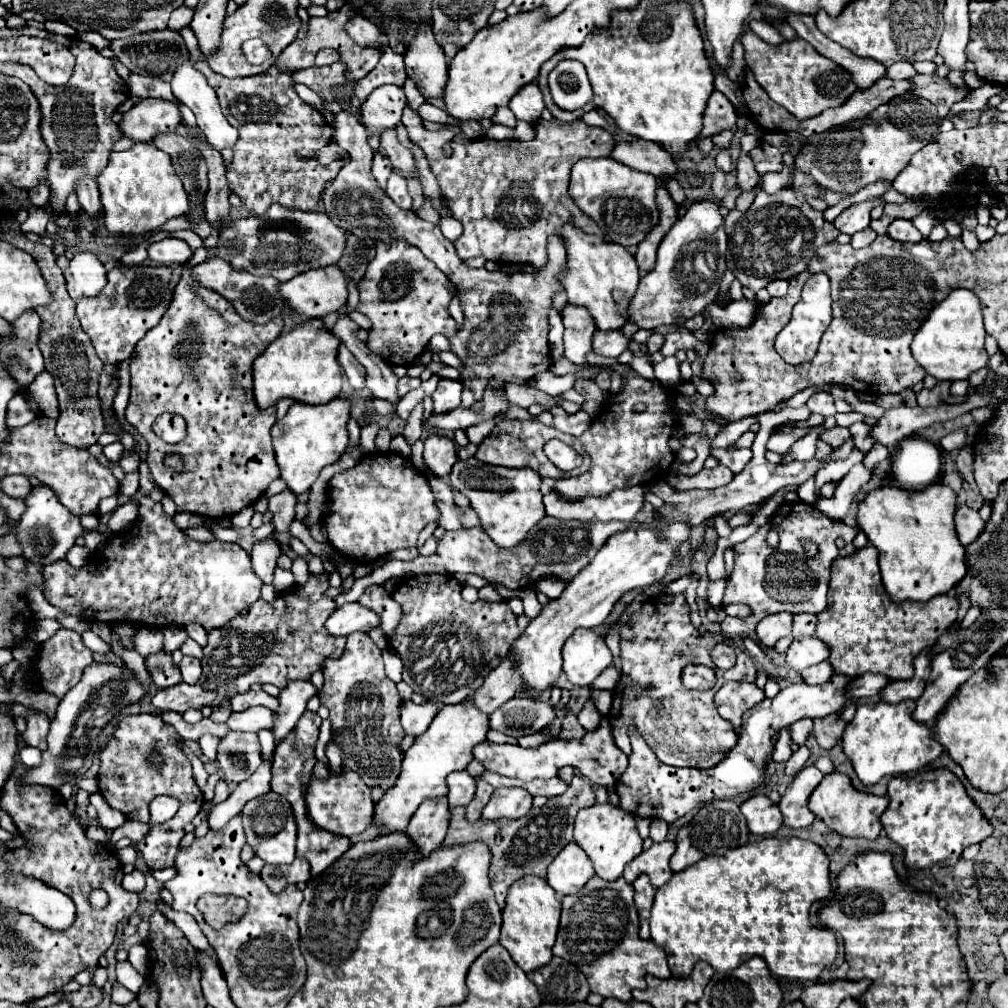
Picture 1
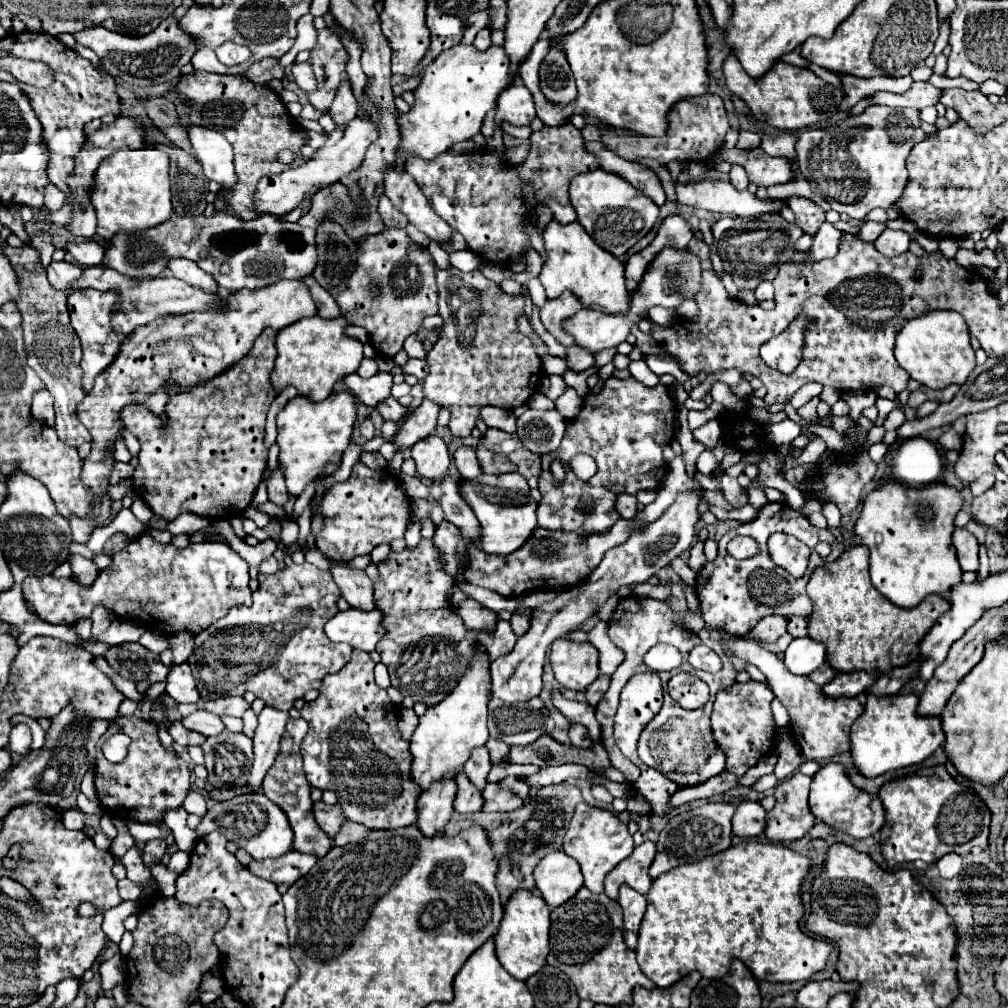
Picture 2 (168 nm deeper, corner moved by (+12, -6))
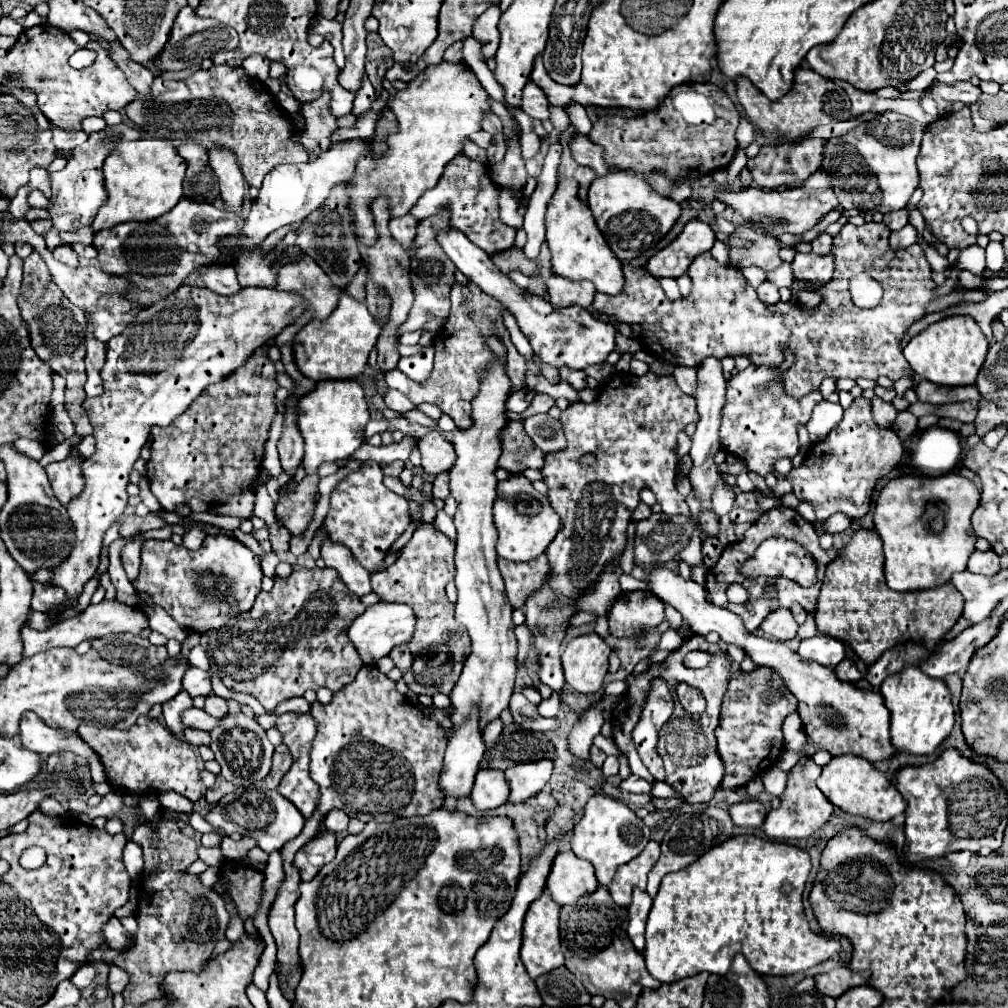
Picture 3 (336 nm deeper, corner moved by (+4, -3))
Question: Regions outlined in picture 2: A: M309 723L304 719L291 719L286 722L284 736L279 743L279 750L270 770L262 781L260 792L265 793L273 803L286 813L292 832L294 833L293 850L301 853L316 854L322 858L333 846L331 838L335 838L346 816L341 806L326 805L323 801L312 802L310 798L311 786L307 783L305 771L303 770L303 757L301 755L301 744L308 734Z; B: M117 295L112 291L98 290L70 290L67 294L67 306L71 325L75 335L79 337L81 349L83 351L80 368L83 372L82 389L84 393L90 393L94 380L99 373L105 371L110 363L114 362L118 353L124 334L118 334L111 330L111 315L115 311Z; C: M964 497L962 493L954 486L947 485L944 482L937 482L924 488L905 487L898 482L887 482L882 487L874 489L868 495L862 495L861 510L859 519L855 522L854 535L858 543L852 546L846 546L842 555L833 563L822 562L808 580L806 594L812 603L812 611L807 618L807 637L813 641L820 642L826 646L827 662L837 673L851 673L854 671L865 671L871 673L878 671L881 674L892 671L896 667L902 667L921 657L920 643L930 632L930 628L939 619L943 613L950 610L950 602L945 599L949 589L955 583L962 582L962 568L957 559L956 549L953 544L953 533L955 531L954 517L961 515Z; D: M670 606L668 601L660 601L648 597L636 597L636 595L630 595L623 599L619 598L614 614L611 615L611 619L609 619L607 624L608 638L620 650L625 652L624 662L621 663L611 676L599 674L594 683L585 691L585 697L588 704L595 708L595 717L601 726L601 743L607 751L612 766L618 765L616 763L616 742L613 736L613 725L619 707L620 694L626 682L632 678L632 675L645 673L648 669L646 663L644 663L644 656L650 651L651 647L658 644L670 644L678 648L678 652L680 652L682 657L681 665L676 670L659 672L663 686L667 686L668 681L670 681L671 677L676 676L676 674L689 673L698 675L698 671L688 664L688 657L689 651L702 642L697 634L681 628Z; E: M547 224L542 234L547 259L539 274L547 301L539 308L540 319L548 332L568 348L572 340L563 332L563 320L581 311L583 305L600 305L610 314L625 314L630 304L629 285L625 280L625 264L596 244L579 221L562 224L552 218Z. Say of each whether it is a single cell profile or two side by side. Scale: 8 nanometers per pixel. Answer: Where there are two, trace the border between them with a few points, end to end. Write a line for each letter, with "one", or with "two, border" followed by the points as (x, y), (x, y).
A: two, border (313, 802), (314, 820), (319, 828), (330, 838)
B: one
C: two, border (858, 543), (869, 552), (871, 584), (891, 602), (909, 608), (929, 594), (945, 596)
D: two, border (611, 676), (608, 687), (595, 707)
E: two, border (547, 299), (555, 298), (564, 290), (569, 289), (583, 304)

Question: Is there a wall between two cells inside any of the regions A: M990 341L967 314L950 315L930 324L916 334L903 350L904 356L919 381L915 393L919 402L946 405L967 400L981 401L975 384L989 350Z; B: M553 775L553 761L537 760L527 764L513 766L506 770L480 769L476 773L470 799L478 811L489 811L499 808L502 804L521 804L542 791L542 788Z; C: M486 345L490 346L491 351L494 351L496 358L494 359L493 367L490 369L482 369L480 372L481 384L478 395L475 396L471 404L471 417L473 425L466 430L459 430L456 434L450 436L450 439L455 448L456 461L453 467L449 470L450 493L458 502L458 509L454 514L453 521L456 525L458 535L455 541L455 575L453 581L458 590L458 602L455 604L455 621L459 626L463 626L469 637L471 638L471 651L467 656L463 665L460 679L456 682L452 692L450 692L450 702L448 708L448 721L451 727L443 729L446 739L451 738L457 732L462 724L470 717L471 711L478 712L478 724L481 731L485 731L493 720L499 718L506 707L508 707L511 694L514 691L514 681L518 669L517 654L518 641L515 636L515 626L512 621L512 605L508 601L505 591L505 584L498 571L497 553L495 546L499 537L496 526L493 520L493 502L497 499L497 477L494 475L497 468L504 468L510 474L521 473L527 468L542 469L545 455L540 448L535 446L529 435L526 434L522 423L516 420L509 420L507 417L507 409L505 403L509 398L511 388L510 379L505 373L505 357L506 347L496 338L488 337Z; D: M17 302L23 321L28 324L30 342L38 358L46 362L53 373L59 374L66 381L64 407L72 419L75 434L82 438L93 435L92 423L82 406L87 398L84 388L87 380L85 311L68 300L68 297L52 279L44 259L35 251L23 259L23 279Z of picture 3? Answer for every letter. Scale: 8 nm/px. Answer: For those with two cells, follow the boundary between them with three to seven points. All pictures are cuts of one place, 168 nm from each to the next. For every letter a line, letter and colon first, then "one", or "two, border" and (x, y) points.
A: two, border (918, 380), (923, 378), (941, 385), (967, 386)
B: two, border (503, 770), (503, 776), (508, 784), (507, 802)
C: two, border (509, 420), (499, 435), (500, 450), (496, 462), (498, 467)
D: one

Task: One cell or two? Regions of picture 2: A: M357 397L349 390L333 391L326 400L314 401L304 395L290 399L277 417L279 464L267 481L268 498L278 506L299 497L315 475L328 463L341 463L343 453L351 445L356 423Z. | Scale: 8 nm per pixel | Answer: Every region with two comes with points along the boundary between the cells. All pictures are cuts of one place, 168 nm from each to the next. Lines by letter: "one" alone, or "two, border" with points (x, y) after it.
A: two, border (280, 463), (285, 487), (292, 499)

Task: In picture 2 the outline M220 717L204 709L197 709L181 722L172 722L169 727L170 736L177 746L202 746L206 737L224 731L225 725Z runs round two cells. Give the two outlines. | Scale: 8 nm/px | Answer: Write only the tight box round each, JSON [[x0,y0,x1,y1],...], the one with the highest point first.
[[181,709,225,737],[169,722,206,747]]

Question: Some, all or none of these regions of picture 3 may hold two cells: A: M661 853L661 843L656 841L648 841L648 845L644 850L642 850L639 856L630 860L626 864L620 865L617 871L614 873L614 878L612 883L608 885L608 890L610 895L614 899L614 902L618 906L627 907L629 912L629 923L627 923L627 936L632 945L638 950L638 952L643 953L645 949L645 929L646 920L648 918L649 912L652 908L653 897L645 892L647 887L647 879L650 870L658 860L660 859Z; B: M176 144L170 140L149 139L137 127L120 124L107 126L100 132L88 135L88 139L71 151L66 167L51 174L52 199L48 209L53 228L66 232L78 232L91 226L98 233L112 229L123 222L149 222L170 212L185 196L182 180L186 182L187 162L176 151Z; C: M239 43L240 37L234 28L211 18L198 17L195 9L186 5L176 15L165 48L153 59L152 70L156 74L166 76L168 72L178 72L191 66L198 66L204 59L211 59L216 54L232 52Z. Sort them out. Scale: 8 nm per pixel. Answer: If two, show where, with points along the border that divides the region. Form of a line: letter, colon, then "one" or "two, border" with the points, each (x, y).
A: two, border (644, 891), (636, 886), (632, 890), (631, 899), (627, 906)
B: two, border (145, 137), (117, 142), (106, 154), (102, 163), (106, 198), (93, 217), (91, 225)
C: one

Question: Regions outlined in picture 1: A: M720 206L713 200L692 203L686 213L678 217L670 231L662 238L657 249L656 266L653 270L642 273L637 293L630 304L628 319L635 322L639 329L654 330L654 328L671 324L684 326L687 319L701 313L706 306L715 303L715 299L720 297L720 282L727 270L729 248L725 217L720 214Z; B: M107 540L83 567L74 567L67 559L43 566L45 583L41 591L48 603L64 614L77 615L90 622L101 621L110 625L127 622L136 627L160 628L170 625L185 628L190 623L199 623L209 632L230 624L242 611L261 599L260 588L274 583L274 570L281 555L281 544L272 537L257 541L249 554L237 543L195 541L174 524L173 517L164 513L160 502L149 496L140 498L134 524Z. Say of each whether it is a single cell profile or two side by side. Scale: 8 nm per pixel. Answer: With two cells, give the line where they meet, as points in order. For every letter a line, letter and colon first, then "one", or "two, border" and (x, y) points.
A: one
B: two, border (249, 554), (253, 572), (263, 584)

